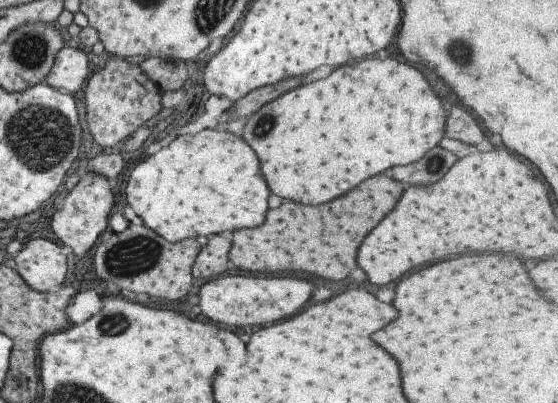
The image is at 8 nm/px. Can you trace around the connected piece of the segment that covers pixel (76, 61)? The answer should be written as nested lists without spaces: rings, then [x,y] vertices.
[[[63,45],[53,59],[53,66],[46,83],[53,88],[66,91],[74,96],[80,93],[86,81],[87,55],[74,47]]]

